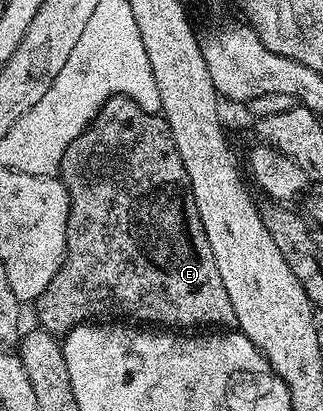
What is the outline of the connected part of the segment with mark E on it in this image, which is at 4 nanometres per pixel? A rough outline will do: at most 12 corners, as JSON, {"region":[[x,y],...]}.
{"region":[[110,97],[60,162],[66,253],[34,303],[232,329],[163,115]]}

